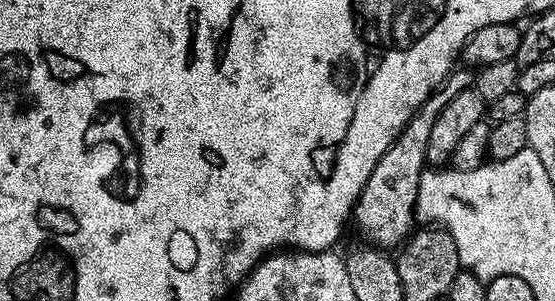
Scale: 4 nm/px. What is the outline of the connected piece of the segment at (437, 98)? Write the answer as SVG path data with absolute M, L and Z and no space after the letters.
M452 70L444 83L419 106L417 113L413 113L413 117L403 127L402 133L393 141L393 145L385 149L381 161L373 165L373 173L369 173L369 181L365 181L365 189L359 194L359 200L355 202L353 223L359 226L360 233L367 238L364 240L374 248L398 248L406 243L408 235L412 234L416 226L417 185L427 163L429 133L437 117L441 117L441 109L445 109L445 105L449 105L449 101L453 101L457 93L468 90L475 82L474 70L459 70Z

